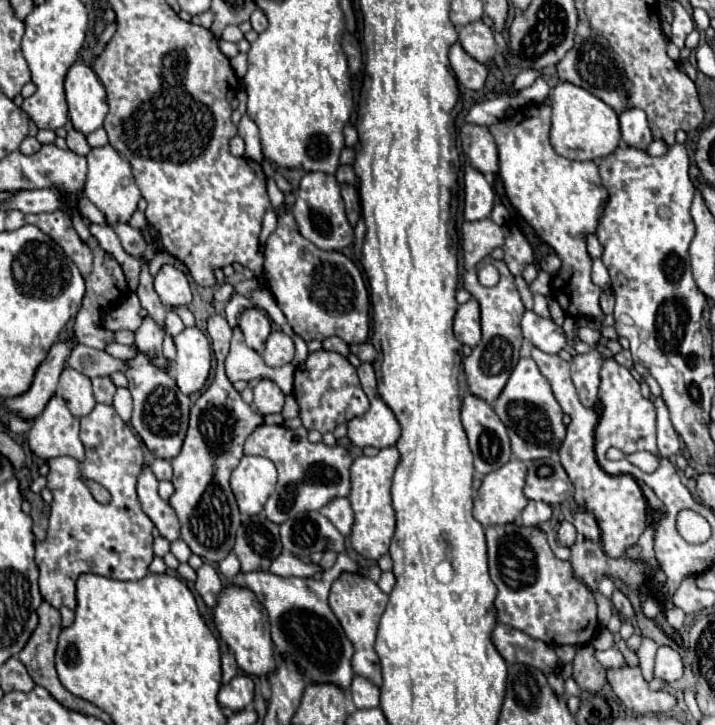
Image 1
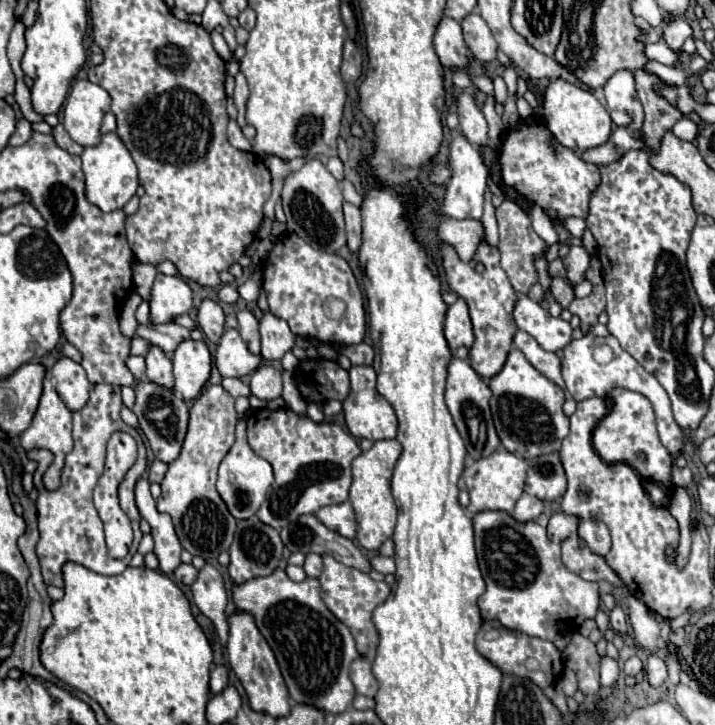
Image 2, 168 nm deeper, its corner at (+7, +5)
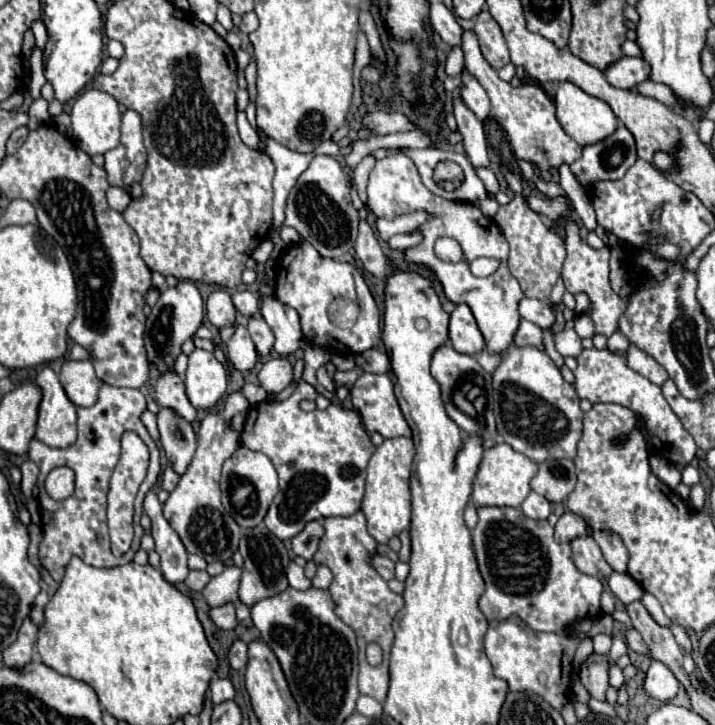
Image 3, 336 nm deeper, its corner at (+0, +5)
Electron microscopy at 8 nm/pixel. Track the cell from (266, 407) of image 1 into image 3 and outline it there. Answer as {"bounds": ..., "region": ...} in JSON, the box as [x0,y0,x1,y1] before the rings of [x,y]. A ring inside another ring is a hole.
{"bounds":[259,358,293,394],"region":[[[273,358],[259,370],[259,384],[267,394],[279,394],[293,380],[293,368],[287,358]]]}

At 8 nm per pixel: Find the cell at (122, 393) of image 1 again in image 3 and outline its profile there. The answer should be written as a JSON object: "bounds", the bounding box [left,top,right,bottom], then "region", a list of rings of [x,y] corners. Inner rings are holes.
{"bounds":[141,410,159,442],"region":[[[145,410],[145,412],[141,414],[141,422],[143,422],[143,424],[145,424],[145,428],[149,430],[151,438],[153,438],[155,442],[159,442],[159,432],[157,432],[157,422],[155,422],[155,414],[151,414],[149,410]]]}

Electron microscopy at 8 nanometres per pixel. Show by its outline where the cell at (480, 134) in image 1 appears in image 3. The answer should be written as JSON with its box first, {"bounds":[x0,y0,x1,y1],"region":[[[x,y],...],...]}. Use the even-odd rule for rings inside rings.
{"bounds":[461,72,491,122],"region":[[[463,72],[461,100],[477,116],[479,122],[485,122],[489,118],[491,104],[489,104],[489,98],[487,98],[487,92],[481,88],[481,84],[469,72]]]}

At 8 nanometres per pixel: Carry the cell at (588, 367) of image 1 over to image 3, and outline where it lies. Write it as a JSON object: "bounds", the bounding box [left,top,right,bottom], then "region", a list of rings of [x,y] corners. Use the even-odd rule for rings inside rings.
{"bounds":[573,348,697,468],"region":[[[585,348],[577,356],[577,368],[573,374],[575,374],[573,388],[575,388],[579,398],[587,398],[591,404],[595,404],[595,402],[617,402],[621,406],[631,408],[641,418],[645,418],[645,428],[649,432],[649,440],[651,440],[653,448],[663,458],[667,458],[671,464],[683,468],[695,458],[697,446],[693,446],[691,434],[683,428],[681,420],[677,418],[677,414],[667,404],[667,400],[661,392],[661,386],[653,384],[651,380],[647,380],[639,372],[631,370],[627,366],[627,354],[617,354],[617,352],[611,352],[609,348],[603,348],[603,350]]]}

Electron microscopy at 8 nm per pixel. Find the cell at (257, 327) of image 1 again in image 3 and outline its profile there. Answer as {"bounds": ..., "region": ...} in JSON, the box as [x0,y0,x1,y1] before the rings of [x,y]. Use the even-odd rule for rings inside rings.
{"bounds":[247,314,275,356],"region":[[[261,314],[251,316],[247,328],[249,328],[249,334],[251,334],[255,346],[257,346],[257,352],[259,352],[261,356],[267,356],[267,354],[271,352],[271,348],[273,348],[273,340],[275,340],[275,338],[273,338],[273,334],[271,334],[271,328],[269,328],[267,322],[263,320],[263,316],[261,316]]]}

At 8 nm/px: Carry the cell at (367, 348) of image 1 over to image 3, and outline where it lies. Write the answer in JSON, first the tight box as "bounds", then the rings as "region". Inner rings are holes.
{"bounds":[355,348,389,374],"region":[[[371,348],[371,350],[365,350],[361,354],[355,354],[355,364],[359,368],[363,368],[365,372],[383,374],[389,370],[389,356],[377,348]]]}

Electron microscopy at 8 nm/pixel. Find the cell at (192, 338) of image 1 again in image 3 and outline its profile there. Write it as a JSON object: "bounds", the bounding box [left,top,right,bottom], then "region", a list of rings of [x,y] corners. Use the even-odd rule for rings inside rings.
{"bounds":[185,350,227,410],"region":[[[193,350],[185,374],[185,390],[197,410],[215,406],[227,390],[225,366],[207,350]]]}

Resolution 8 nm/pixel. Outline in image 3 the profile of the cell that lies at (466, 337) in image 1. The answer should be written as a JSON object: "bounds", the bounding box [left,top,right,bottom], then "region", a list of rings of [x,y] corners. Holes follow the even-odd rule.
{"bounds":[449,304,485,354],"region":[[[459,304],[451,312],[449,320],[449,340],[453,348],[461,354],[477,354],[485,348],[483,334],[477,328],[477,322],[473,318],[473,312],[467,304]]]}

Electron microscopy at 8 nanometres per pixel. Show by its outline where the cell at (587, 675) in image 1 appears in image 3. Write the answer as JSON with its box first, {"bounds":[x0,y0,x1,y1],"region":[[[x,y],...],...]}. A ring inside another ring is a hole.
{"bounds":[581,654,609,700],"region":[[[591,654],[583,664],[581,664],[581,682],[587,688],[587,692],[597,698],[605,700],[605,692],[609,686],[609,674],[607,674],[607,656],[601,654]]]}

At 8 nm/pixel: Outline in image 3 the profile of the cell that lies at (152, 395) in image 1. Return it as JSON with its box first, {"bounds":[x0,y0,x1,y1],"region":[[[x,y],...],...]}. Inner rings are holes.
{"bounds":[157,408,197,474],"region":[[[159,408],[157,428],[161,434],[161,446],[165,450],[167,460],[173,464],[173,470],[177,474],[183,474],[197,448],[195,430],[191,422],[187,422],[171,408]]]}

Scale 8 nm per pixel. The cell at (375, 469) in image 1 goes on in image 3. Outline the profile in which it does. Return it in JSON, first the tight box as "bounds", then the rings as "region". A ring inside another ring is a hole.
{"bounds":[361,438,415,544],"region":[[[391,438],[385,440],[369,460],[361,512],[365,514],[367,530],[377,544],[387,544],[393,536],[399,536],[403,530],[409,528],[411,522],[409,476],[411,476],[413,456],[415,456],[415,448],[411,438]]]}

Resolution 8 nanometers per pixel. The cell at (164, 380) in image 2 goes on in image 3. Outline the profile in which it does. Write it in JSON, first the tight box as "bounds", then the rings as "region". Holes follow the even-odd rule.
{"bounds":[155,370,197,422],"region":[[[171,370],[159,374],[157,384],[155,384],[155,398],[157,398],[159,406],[173,408],[179,416],[183,416],[189,422],[193,422],[197,416],[197,410],[193,408],[193,404],[189,402],[187,394],[185,394],[183,380],[179,378],[179,374],[175,374]]]}

